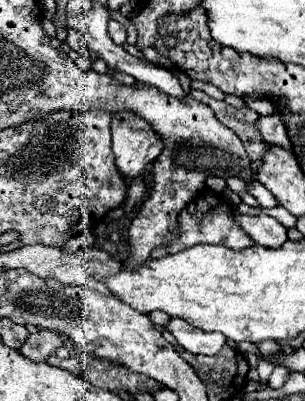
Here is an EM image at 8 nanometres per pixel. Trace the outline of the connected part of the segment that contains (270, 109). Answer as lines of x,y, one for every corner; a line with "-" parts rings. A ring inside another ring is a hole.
242,96
242,98
246,102
246,106
256,110
260,116
272,116
278,112
278,104
272,98
250,98
250,96

